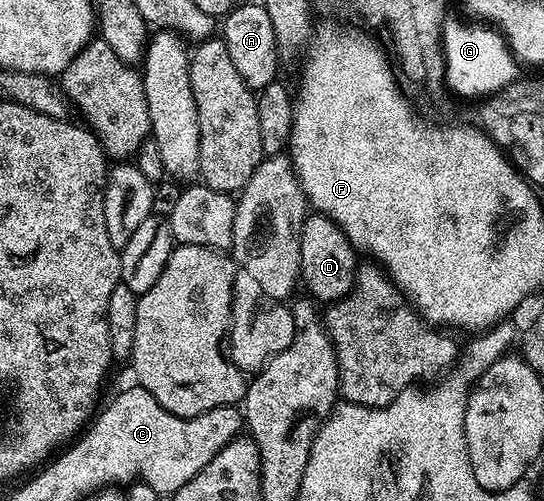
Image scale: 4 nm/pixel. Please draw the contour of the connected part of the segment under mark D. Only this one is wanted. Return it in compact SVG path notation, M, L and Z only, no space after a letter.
M313 211L302 221L299 259L301 260L300 280L309 288L311 293L309 295L318 302L332 303L343 299L351 291L357 274L359 253L347 239L339 223L335 223L327 215Z

